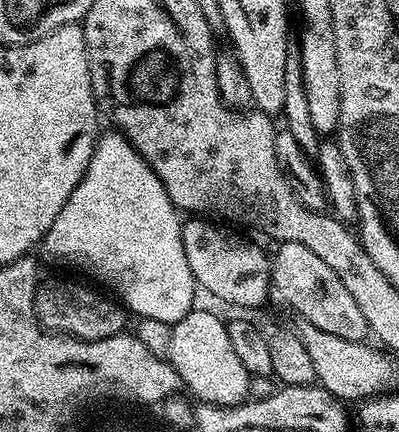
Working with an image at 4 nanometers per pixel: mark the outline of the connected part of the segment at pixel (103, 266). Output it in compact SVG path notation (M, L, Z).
M108 129L97 138L86 173L82 181L78 181L74 193L70 193L66 205L62 205L62 213L54 217L54 225L50 225L43 237L42 248L50 258L85 271L89 280L97 279L105 283L109 287L107 290L132 315L134 313L140 319L153 319L171 325L182 321L182 317L194 309L195 303L192 302L198 294L196 279L183 249L181 224L178 208L170 201L154 169L150 169L125 135Z

